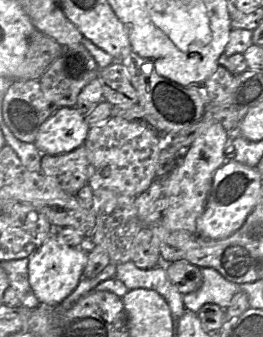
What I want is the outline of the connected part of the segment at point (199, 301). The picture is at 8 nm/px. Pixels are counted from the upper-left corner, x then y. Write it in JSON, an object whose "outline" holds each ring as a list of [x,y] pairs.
{"outline":[[[200,268],[203,279],[202,286],[192,293],[183,296],[186,310],[197,313],[205,304],[216,304],[226,309],[239,291],[239,285],[226,280],[217,270]]]}

